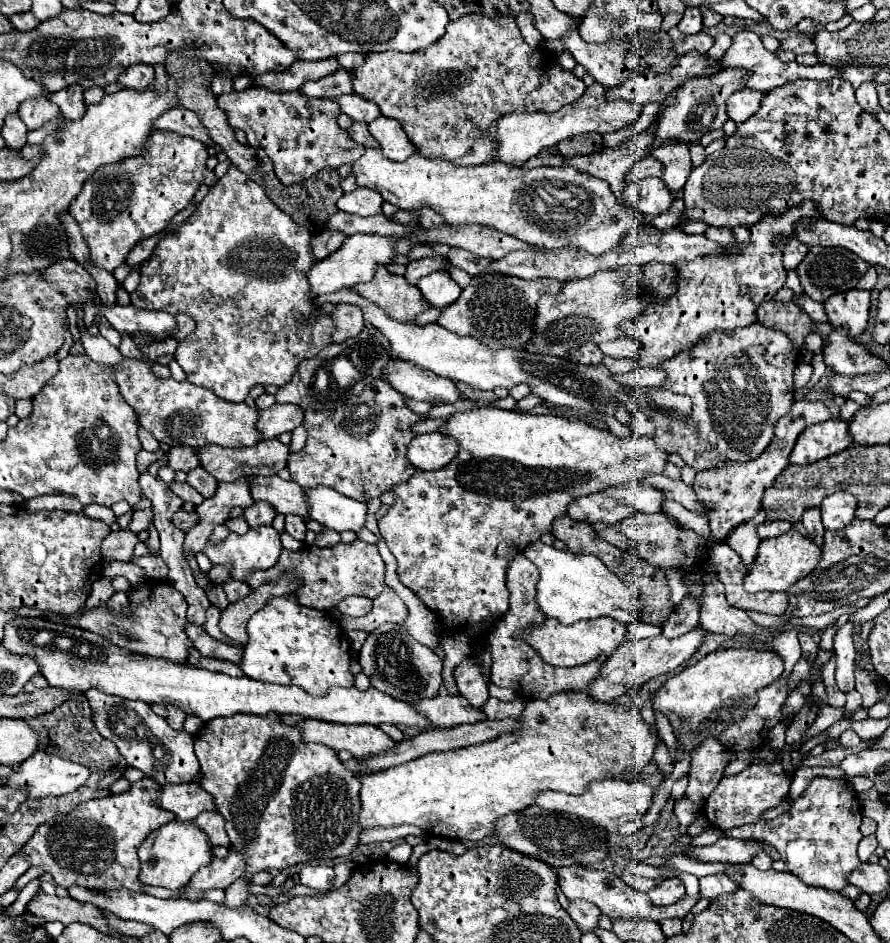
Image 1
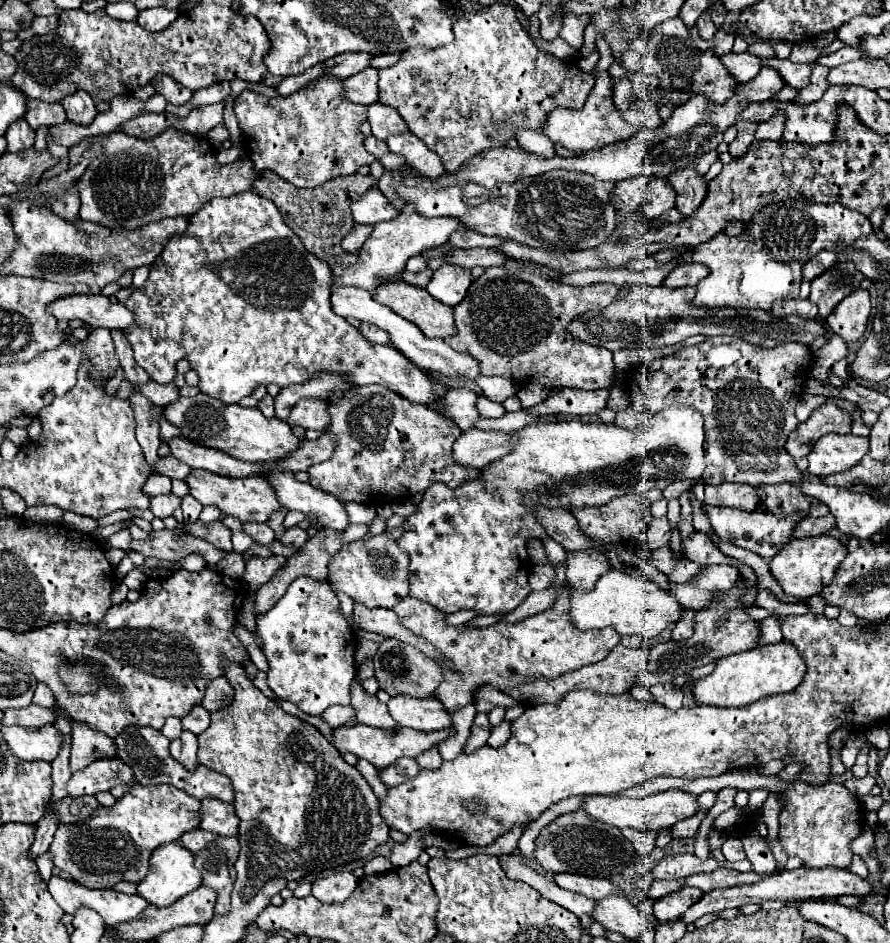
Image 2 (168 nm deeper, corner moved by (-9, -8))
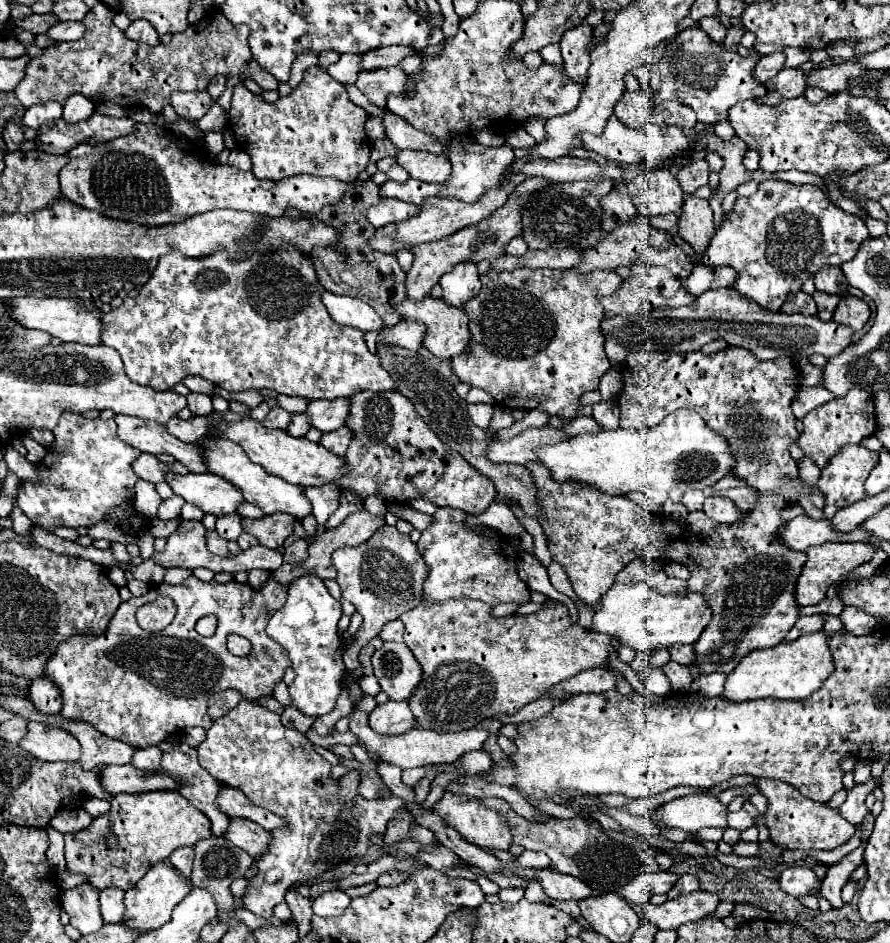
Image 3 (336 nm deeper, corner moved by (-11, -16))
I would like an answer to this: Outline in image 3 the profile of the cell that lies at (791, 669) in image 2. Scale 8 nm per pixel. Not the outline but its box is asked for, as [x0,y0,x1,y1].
[722,634,834,702]

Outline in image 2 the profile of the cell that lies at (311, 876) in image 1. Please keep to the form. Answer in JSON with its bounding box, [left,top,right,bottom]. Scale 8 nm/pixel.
[312,872,358,902]

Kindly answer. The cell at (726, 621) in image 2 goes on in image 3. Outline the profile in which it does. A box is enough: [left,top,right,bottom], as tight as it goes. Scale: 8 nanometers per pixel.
[526,462,806,674]

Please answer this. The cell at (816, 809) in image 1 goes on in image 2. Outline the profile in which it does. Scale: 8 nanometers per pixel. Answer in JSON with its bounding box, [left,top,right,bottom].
[778,782,866,868]

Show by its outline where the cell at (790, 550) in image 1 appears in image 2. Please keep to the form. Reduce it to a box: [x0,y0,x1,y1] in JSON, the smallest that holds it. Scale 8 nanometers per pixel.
[770,534,846,600]

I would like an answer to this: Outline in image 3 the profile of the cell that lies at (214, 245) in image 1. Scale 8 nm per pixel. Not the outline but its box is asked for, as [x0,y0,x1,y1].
[102,248,394,400]

